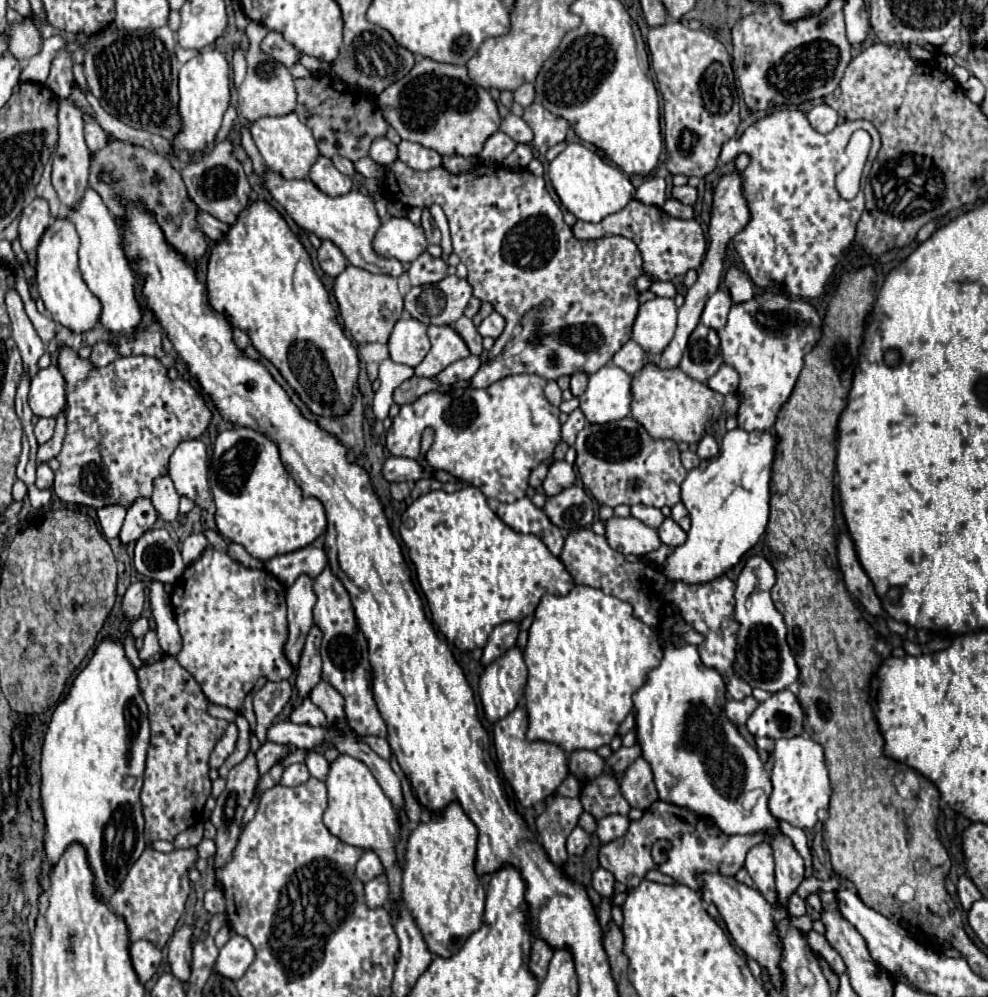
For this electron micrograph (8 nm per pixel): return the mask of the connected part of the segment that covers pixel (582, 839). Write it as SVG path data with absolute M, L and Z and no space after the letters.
M574 827L574 831L568 835L568 841L566 841L568 853L570 855L582 855L584 849L590 845L590 842L590 835L582 827Z

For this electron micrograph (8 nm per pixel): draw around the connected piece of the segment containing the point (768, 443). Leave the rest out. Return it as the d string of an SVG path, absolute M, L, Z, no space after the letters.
M734 429L724 435L720 451L712 459L704 459L696 469L688 473L682 483L682 503L690 513L690 531L684 545L676 547L664 561L664 577L668 583L710 583L722 577L726 571L736 567L740 559L758 543L762 533L768 525L768 501L770 501L770 475L772 475L772 461L774 461L774 445L776 437L770 431L744 431Z

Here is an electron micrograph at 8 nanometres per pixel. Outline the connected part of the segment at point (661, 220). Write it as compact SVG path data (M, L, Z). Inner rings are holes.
M632 199L622 211L608 215L596 225L578 221L572 227L572 233L576 239L600 239L612 235L632 239L642 253L644 275L648 275L652 281L672 281L676 275L686 275L686 271L698 269L707 251L707 239L696 219L676 219L660 207L644 205L636 199Z

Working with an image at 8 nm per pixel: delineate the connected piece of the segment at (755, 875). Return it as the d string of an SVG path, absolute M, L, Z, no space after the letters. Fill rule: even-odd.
M760 843L750 849L746 857L746 871L752 877L756 889L764 895L764 899L770 904L777 903L777 893L774 880L774 857L770 843Z

